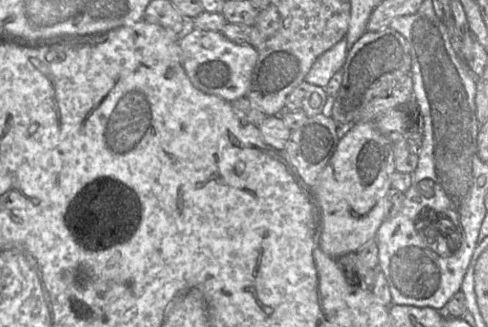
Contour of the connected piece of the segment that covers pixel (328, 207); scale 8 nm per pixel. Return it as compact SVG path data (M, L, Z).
M375 122L354 123L342 131L314 189L320 210L320 246L325 253L337 260L342 255L357 253L367 242L375 240L378 229L386 219L386 198L395 171L393 142L378 130Z

